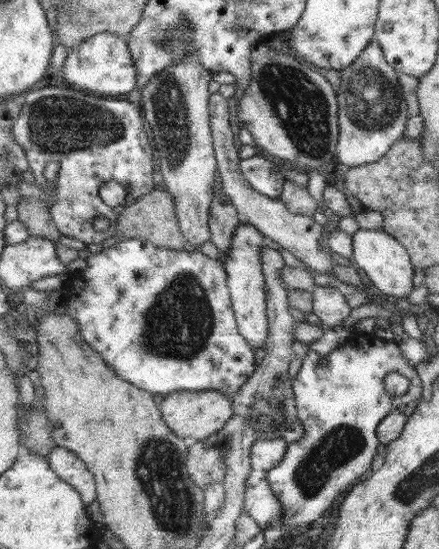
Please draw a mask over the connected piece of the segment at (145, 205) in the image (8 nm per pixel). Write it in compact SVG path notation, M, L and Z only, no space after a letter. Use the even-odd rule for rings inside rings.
M156 189L150 194L141 196L125 211L120 213L117 228L117 237L121 240L142 239L159 245L160 248L185 251L190 249L190 244L180 231L179 216L176 214L175 198L166 189Z

